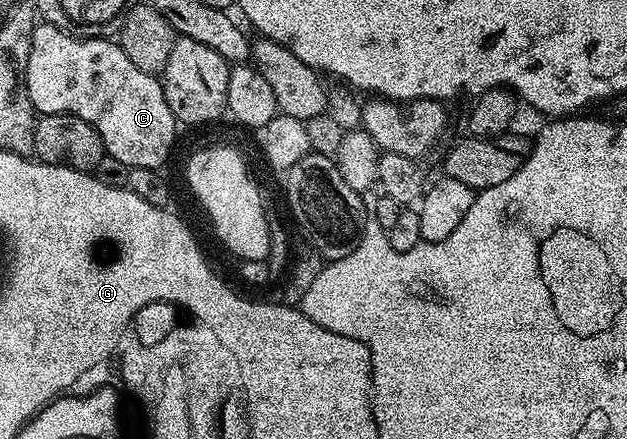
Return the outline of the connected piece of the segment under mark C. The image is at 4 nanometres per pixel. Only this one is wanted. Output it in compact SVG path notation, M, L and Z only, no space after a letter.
M44 21L38 22L35 33L31 37L31 57L27 57L24 87L30 95L30 101L33 102L33 108L37 113L41 115L74 115L83 121L87 121L87 125L91 125L99 133L99 137L105 146L105 154L115 157L115 161L123 161L123 165L127 165L129 168L152 167L161 169L165 167L169 142L173 140L173 136L179 133L178 121L171 113L171 105L167 105L160 78L156 75L143 73L143 69L139 69L139 65L135 65L135 61L131 61L131 57L127 57L127 53L123 53L120 42L113 40L112 43L109 37L74 37L68 31L59 29L55 25Z

